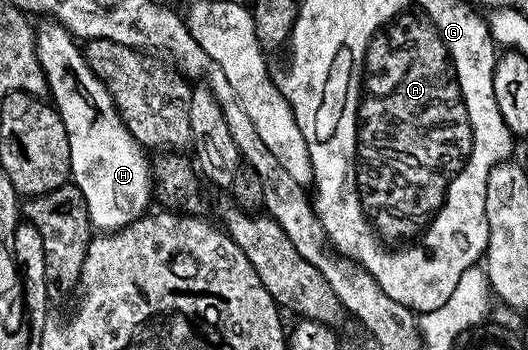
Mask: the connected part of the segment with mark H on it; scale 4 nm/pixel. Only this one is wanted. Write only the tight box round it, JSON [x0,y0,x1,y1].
[35,20,154,232]

